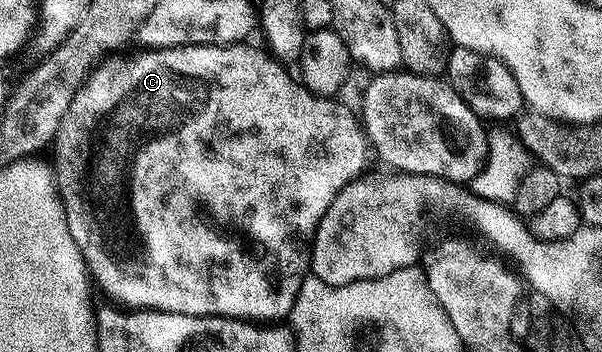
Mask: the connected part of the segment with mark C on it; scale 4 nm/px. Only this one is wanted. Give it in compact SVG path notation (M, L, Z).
M239 43L236 45L182 45L179 49L160 49L148 51L144 56L138 57L135 61L130 61L127 65L106 65L95 68L90 76L86 78L85 85L79 89L72 99L68 111L58 128L58 134L54 137L52 152L54 159L58 163L58 173L56 171L56 188L61 204L66 213L68 231L76 243L76 247L82 256L89 276L95 283L111 297L111 302L117 303L122 307L136 309L159 309L161 313L183 313L193 317L237 317L239 319L253 319L258 323L278 323L283 319L289 318L292 307L296 303L296 295L302 286L302 280L308 276L310 269L310 246L314 240L314 233L318 230L320 219L328 211L328 207L336 199L336 195L348 183L359 180L367 172L366 160L372 157L372 146L366 139L366 131L362 128L362 122L346 105L341 105L338 99L329 97L317 97L310 92L301 80L289 77L285 73L283 66L279 64L273 56L261 53L258 49L249 49L249 44Z

